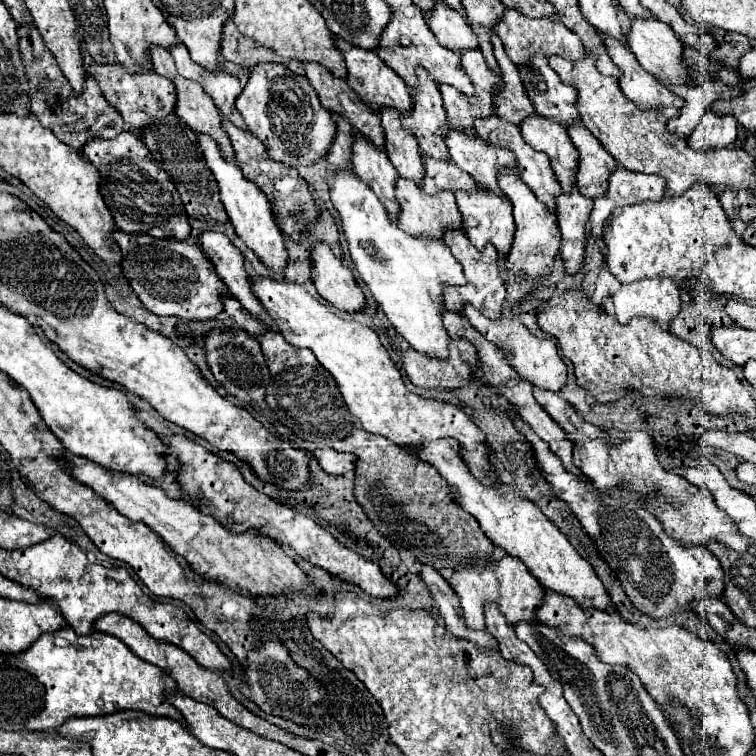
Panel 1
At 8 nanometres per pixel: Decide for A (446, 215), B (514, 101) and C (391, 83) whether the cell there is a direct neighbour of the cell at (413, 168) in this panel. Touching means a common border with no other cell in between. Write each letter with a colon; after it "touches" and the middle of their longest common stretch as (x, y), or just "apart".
A: touches (411, 180)
B: apart
C: touches (391, 108)

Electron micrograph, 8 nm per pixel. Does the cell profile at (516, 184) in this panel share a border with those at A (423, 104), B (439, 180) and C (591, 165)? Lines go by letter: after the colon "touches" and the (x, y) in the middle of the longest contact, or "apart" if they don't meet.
A: apart
B: apart
C: apart

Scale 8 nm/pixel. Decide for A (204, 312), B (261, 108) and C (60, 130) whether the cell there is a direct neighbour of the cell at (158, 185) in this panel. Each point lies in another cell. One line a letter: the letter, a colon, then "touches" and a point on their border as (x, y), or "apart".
A: touches (152, 236)
B: apart
C: touches (99, 139)

